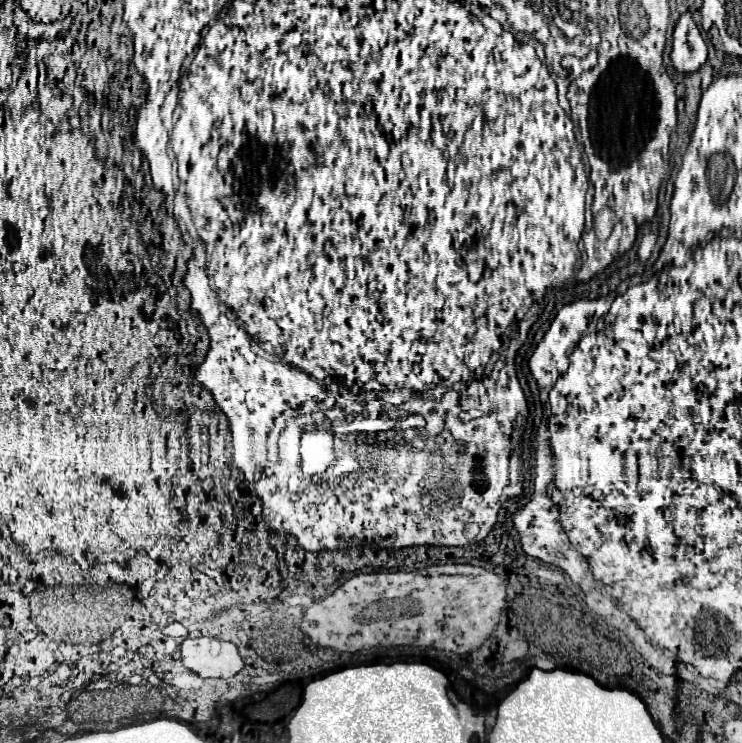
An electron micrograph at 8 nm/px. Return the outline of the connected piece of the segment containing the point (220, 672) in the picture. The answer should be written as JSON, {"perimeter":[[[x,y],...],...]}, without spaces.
{"perimeter":[[[196,637],[184,639],[182,647],[182,663],[190,671],[200,677],[234,677],[244,661],[238,653],[238,647],[228,641],[220,641],[214,637]]]}

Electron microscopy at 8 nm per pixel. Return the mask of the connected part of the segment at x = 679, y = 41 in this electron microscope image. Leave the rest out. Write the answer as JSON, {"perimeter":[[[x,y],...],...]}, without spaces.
{"perimeter":[[[692,11],[682,13],[672,37],[674,37],[674,41],[672,41],[670,59],[672,59],[674,69],[680,73],[698,71],[706,63],[708,45],[702,39],[702,35],[694,23]]]}

